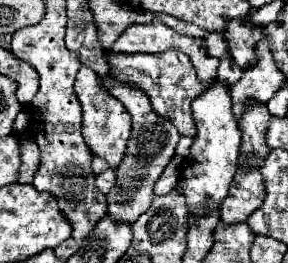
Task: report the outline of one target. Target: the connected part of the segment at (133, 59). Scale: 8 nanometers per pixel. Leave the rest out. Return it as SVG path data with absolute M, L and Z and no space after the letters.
M104 51L104 57L108 61L108 75L102 81L102 87L108 89L110 85L130 85L136 89L142 89L152 103L152 109L170 119L174 123L174 127L180 131L180 135L196 135L196 125L192 119L192 109L190 103L196 99L196 95L202 93L202 89L206 89L206 85L202 85L196 77L196 71L190 63L190 59L180 53L180 51L164 51L164 53L156 53L156 55L148 55L148 53L114 53L114 51Z

